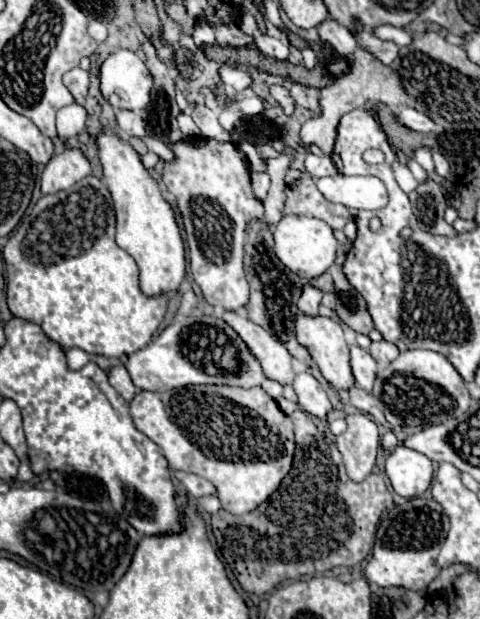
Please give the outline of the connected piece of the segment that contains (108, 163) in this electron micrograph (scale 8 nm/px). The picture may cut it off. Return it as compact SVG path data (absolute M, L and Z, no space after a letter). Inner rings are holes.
M100 134L100 162L104 166L104 184L108 186L116 210L116 244L124 248L140 268L140 290L148 298L178 292L186 276L184 242L180 238L174 210L162 198L156 182L142 166L140 156L116 134Z

